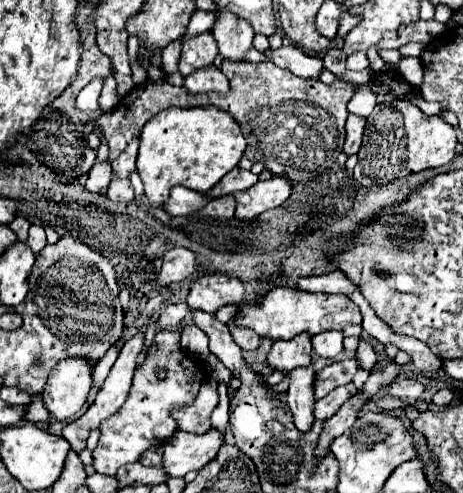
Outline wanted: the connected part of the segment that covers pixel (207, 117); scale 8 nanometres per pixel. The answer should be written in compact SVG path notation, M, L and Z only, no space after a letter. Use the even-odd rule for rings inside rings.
M170 107L156 113L140 131L138 173L150 203L164 205L174 185L196 191L210 191L228 171L232 171L246 149L240 125L230 113L216 107Z

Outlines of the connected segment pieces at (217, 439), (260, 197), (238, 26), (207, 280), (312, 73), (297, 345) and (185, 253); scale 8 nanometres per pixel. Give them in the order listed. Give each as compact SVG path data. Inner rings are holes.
M214 427L202 435L176 431L164 445L164 467L170 473L168 477L184 477L192 469L202 469L216 457L222 445L224 435Z
M272 177L268 181L258 181L258 185L246 189L246 191L236 191L236 219L254 219L256 215L280 207L288 197L290 197L290 181L284 177Z
M220 13L212 35L218 41L218 49L224 59L246 61L246 53L252 49L254 41L254 29L246 21L232 17L232 13Z
M210 273L192 283L188 305L206 313L216 313L224 305L238 305L244 299L244 285L240 279L226 273Z
M284 45L280 49L270 49L266 55L270 57L272 63L278 63L280 67L292 71L298 77L318 79L320 73L324 71L322 57L308 55L308 53L304 53L302 49L298 49L294 45Z
M300 333L288 341L276 341L268 355L268 365L272 369L292 371L294 367L304 367L312 361L312 335Z
M174 247L164 255L164 263L158 275L160 285L170 285L174 281L184 281L192 277L198 269L198 257L188 247Z

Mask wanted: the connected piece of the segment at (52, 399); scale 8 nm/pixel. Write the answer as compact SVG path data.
M66 357L50 373L44 403L54 419L68 419L86 403L94 367L86 357Z

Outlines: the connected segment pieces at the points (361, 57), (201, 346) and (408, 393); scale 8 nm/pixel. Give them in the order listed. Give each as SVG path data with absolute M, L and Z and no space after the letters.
M363 51L352 53L352 55L348 56L346 61L346 68L352 71L362 71L366 69L368 65L370 65L370 63L368 63L366 53Z
M188 323L188 327L182 333L182 345L186 353L194 353L200 357L208 357L210 349L208 349L208 335L196 325L196 323Z
M404 377L388 387L388 393L400 399L422 399L426 387L416 377Z

